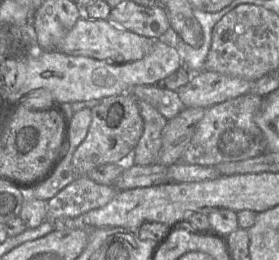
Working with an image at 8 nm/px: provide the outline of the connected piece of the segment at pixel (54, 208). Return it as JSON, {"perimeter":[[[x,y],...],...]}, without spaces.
{"perimeter":[[[86,176],[77,177],[46,201],[46,221],[59,217],[78,218],[109,203],[117,191],[114,186],[97,184]]]}

